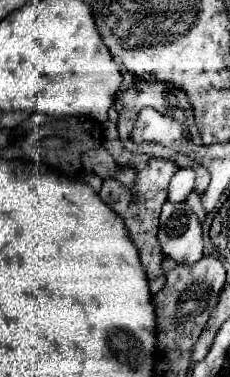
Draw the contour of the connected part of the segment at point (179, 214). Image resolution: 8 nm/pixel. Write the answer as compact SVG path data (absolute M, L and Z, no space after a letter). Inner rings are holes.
M186 202L162 206L158 242L162 254L180 264L194 264L202 258L202 224Z

